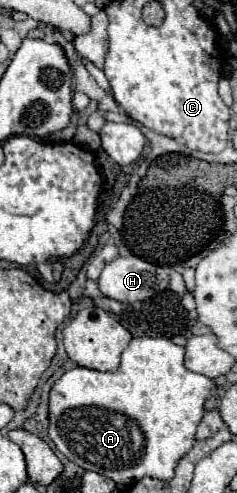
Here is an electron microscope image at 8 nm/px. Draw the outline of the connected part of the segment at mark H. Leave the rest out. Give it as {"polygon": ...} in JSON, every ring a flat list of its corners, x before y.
{"polygon":[[120,256,104,268,98,286,104,296,118,302,144,302,168,290,170,272,138,256]]}

